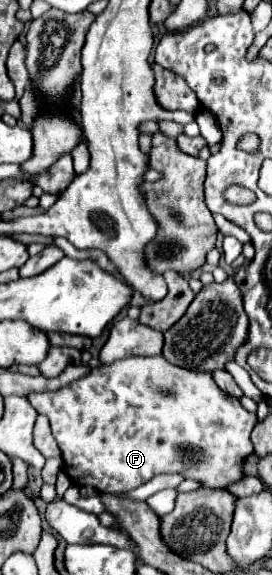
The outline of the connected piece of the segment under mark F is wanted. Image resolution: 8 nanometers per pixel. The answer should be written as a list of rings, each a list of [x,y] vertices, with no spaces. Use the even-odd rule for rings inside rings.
[[[162,355],[156,357],[128,357],[128,359],[120,359],[112,365],[98,365],[94,367],[88,375],[84,375],[84,379],[76,379],[76,383],[70,383],[68,387],[62,387],[58,391],[46,391],[46,393],[32,393],[28,395],[30,405],[46,415],[50,419],[52,425],[52,435],[58,441],[58,447],[62,451],[62,459],[64,459],[64,473],[68,475],[70,469],[70,481],[78,487],[94,487],[102,493],[126,493],[132,491],[136,487],[140,487],[142,483],[150,481],[154,475],[160,473],[180,473],[186,479],[194,479],[198,483],[202,483],[202,487],[212,487],[212,489],[228,489],[232,483],[238,483],[244,477],[244,461],[246,457],[252,453],[252,441],[250,441],[250,431],[256,425],[256,415],[248,413],[238,399],[222,393],[218,389],[218,385],[212,381],[212,375],[206,371],[188,371],[182,367],[176,367],[172,363],[168,363]],[[190,449],[192,457],[184,459],[184,451]]]

